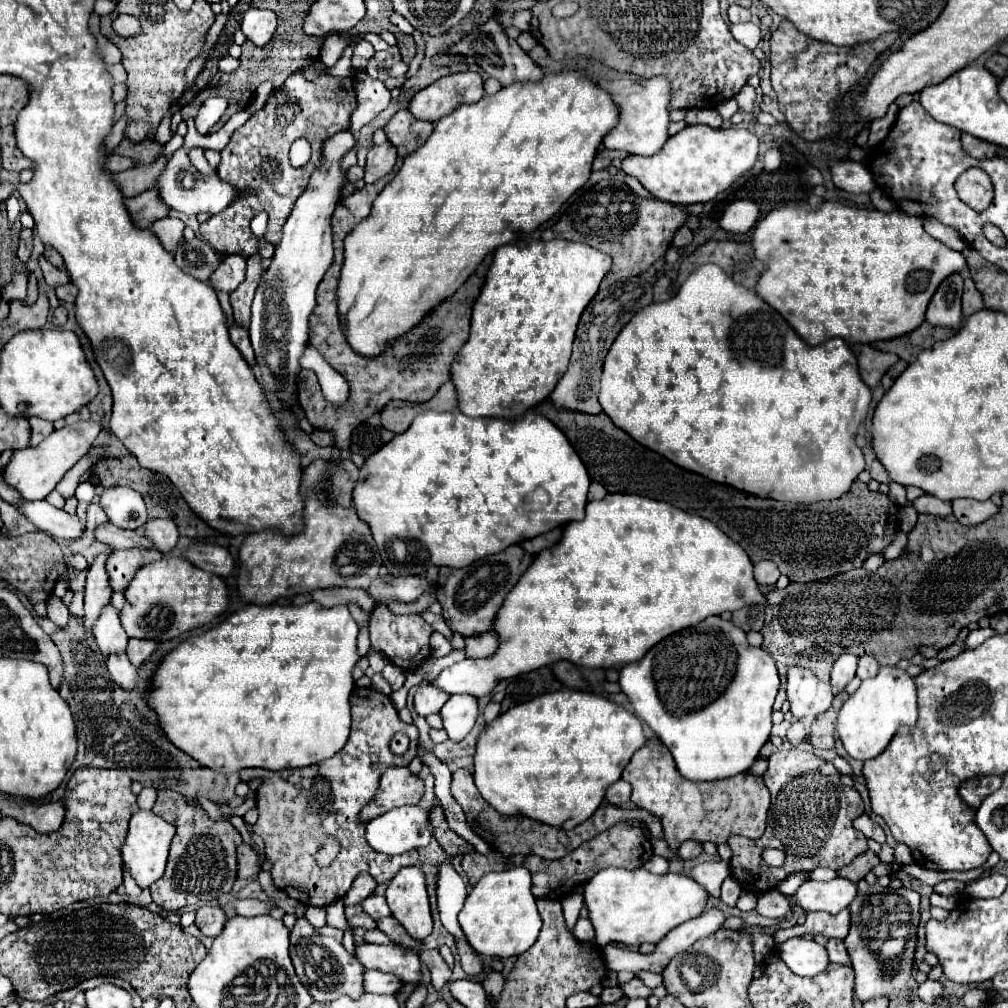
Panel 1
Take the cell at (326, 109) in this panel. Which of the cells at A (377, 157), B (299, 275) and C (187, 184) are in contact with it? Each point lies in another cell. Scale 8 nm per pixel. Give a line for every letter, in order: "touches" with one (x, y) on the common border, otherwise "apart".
A: apart
B: touches (307, 181)
C: touches (233, 188)

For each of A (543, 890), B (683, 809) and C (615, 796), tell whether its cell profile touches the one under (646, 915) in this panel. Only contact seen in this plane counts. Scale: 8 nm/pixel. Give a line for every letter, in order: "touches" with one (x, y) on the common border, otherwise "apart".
A: touches (613, 866)
B: apart
C: apart

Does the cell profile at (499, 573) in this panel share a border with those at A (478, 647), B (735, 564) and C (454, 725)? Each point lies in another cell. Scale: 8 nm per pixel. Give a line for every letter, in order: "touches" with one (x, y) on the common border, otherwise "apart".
A: touches (479, 633)
B: touches (510, 591)
C: apart

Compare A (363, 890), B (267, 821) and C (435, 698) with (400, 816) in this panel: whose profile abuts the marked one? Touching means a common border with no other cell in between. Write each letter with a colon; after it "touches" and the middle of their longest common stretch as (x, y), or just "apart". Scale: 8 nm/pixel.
A: apart
B: touches (382, 852)
C: apart

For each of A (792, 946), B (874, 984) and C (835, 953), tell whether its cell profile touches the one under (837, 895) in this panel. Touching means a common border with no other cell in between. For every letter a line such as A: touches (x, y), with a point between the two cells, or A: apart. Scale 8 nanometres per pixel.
A: apart
B: touches (854, 896)
C: apart

